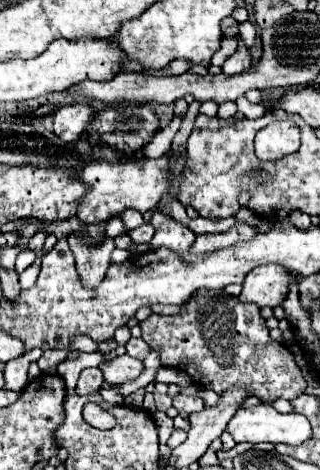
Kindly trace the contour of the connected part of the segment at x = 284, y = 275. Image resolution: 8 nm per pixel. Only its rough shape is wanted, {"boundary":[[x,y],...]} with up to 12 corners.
{"boundary":[[259,266],[243,282],[241,302],[279,306],[299,274]]}

